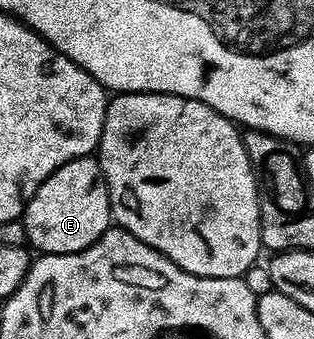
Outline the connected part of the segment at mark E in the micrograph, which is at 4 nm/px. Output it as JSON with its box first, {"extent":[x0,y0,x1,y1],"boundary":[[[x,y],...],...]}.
{"extent":[22,157,113,254],"boundary":[[[95,157],[75,158],[45,180],[24,206],[22,221],[28,246],[40,254],[69,254],[85,250],[103,236],[113,221],[108,185]]]}

